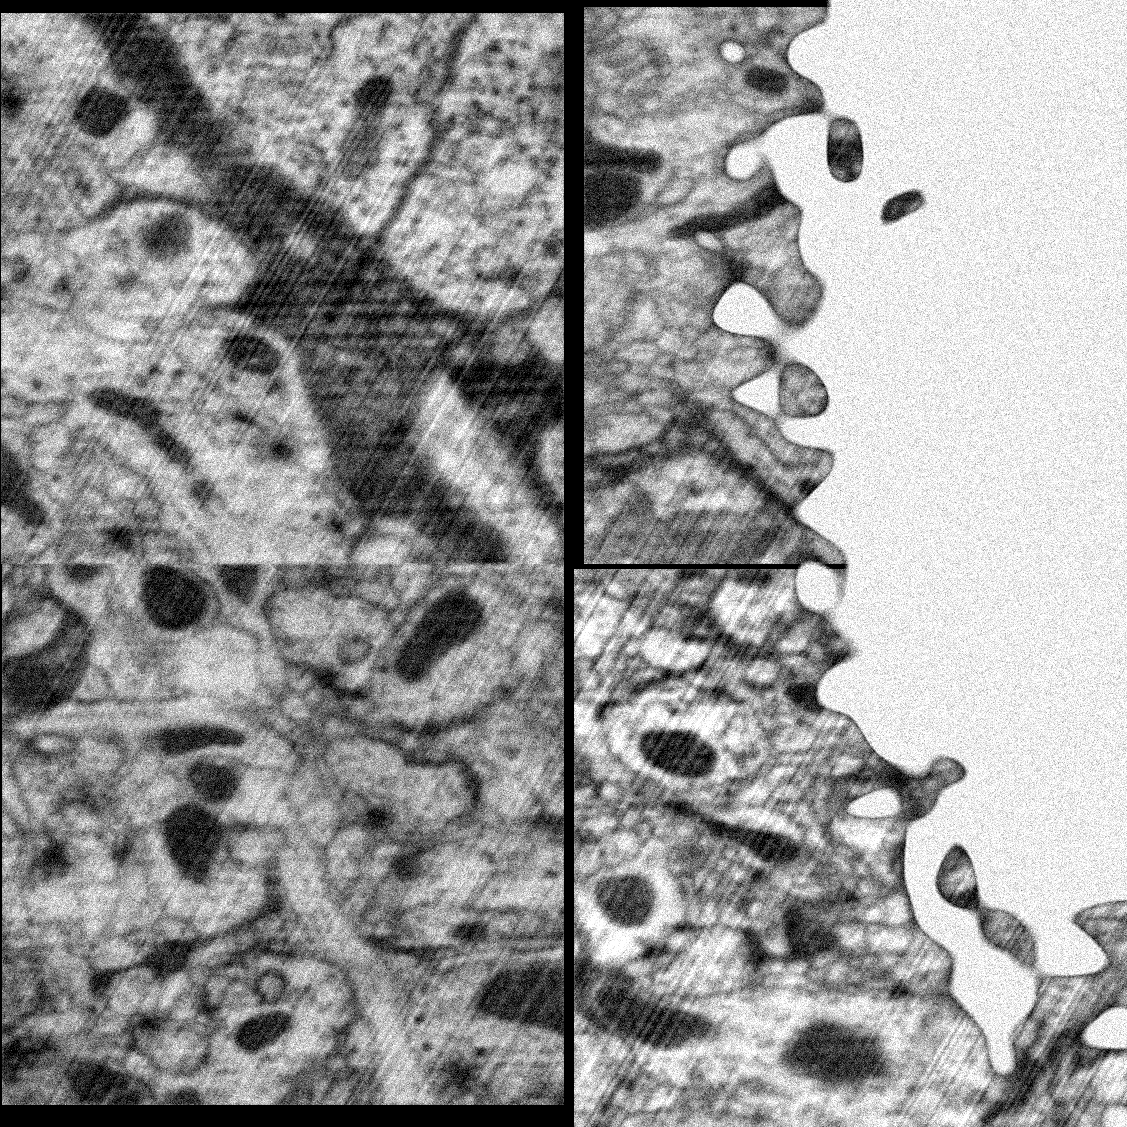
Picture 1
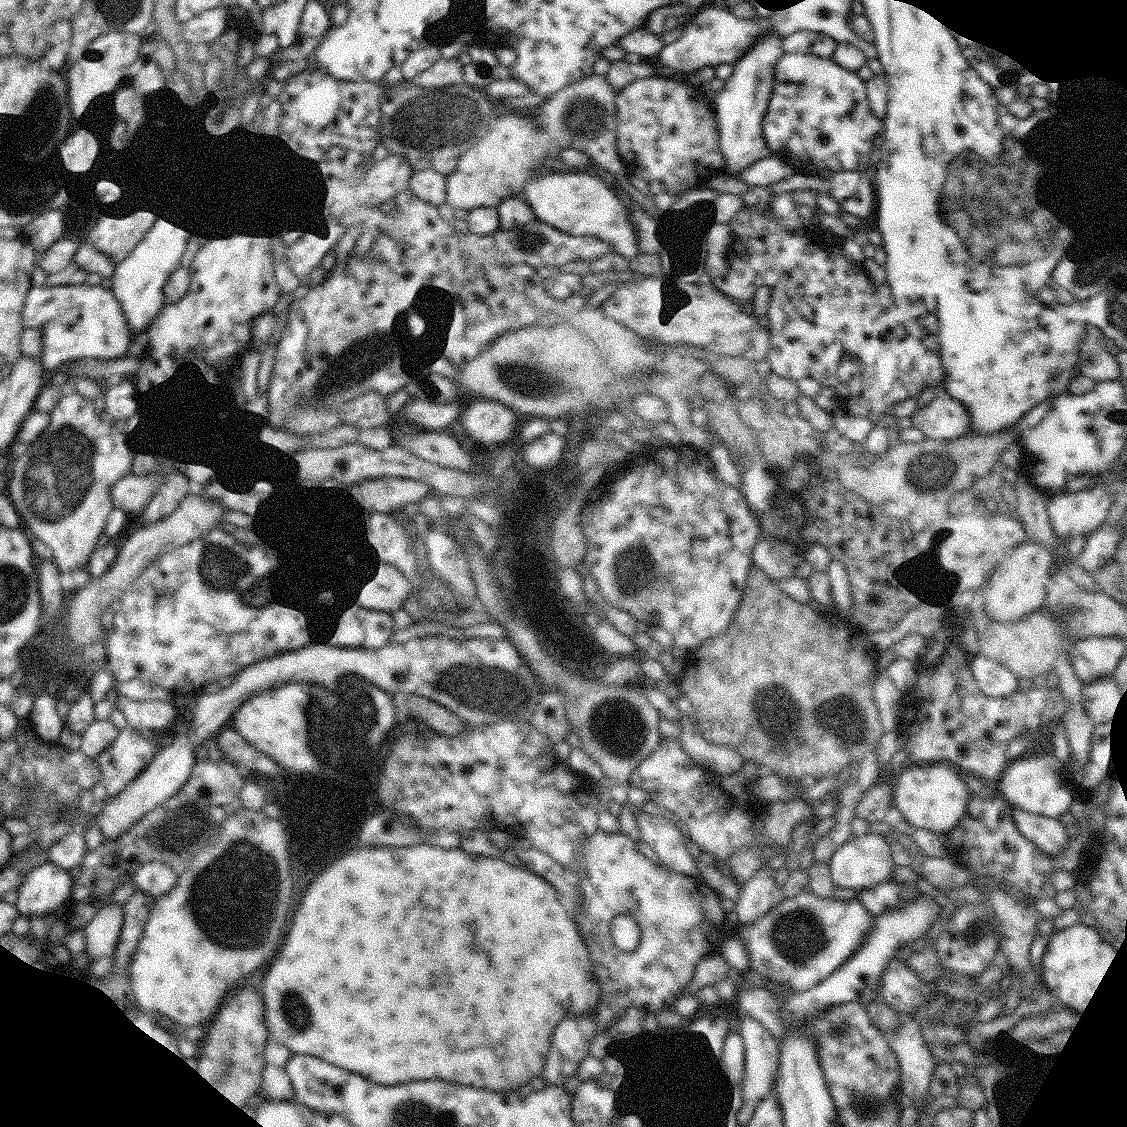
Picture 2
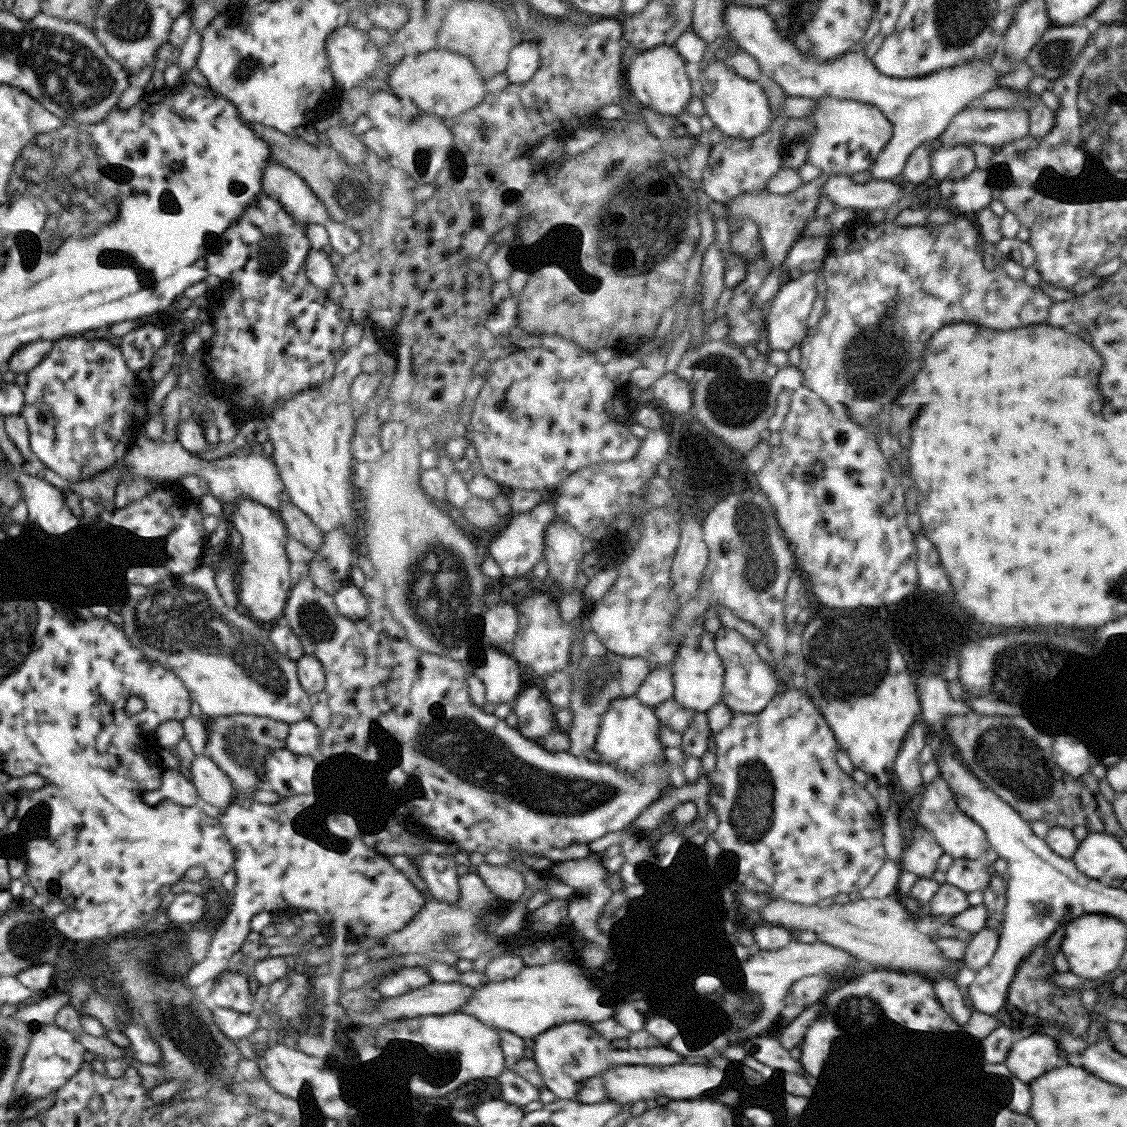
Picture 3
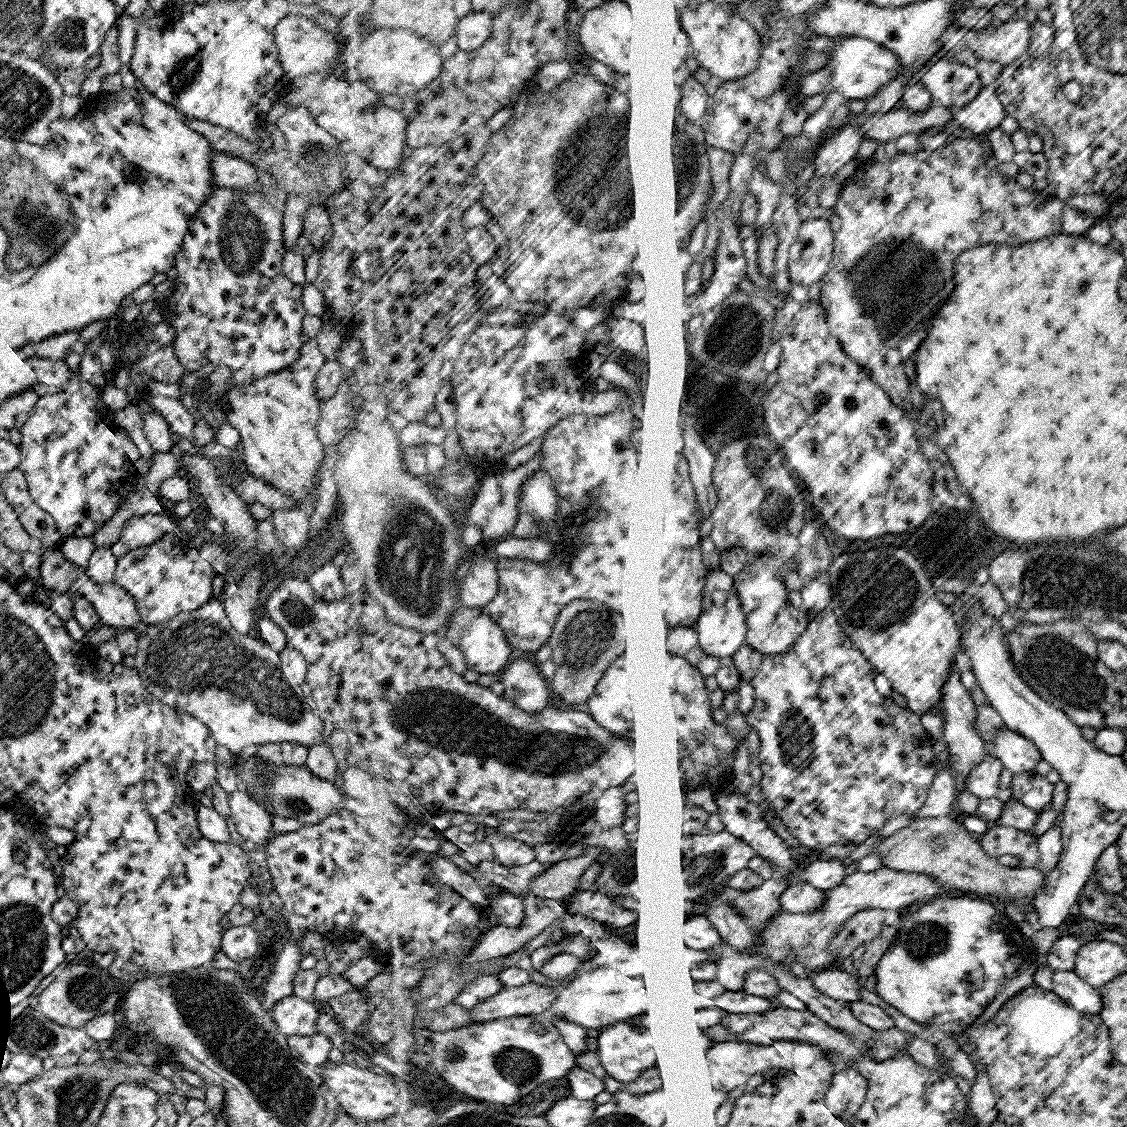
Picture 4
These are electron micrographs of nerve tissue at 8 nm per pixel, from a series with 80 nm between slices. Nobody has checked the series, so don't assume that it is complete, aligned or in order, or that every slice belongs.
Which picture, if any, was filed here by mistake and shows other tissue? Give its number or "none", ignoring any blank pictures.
1

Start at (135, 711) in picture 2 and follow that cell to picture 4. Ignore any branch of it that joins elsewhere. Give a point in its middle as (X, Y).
(985, 781)

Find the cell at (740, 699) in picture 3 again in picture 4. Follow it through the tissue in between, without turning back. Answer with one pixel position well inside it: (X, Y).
(776, 626)

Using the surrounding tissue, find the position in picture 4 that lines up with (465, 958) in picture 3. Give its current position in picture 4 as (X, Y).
(522, 960)

